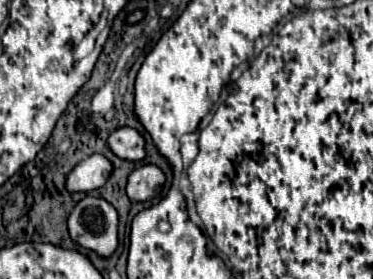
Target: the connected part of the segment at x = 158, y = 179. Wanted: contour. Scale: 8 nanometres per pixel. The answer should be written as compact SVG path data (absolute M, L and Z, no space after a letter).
M145 164L131 172L127 182L127 196L135 202L153 200L163 184L165 184L163 170L155 164Z

